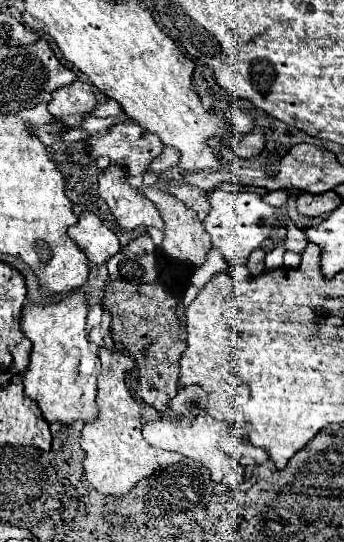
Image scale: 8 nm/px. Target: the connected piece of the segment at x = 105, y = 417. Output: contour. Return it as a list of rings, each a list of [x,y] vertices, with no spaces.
[[[99,349],[101,373],[97,377],[97,409],[99,419],[81,429],[79,447],[83,449],[83,477],[85,481],[105,497],[121,499],[127,497],[139,481],[151,477],[161,469],[169,469],[183,461],[183,455],[155,449],[143,443],[141,435],[141,405],[133,399],[127,373],[133,369],[133,359],[125,357],[121,351],[107,353]]]

